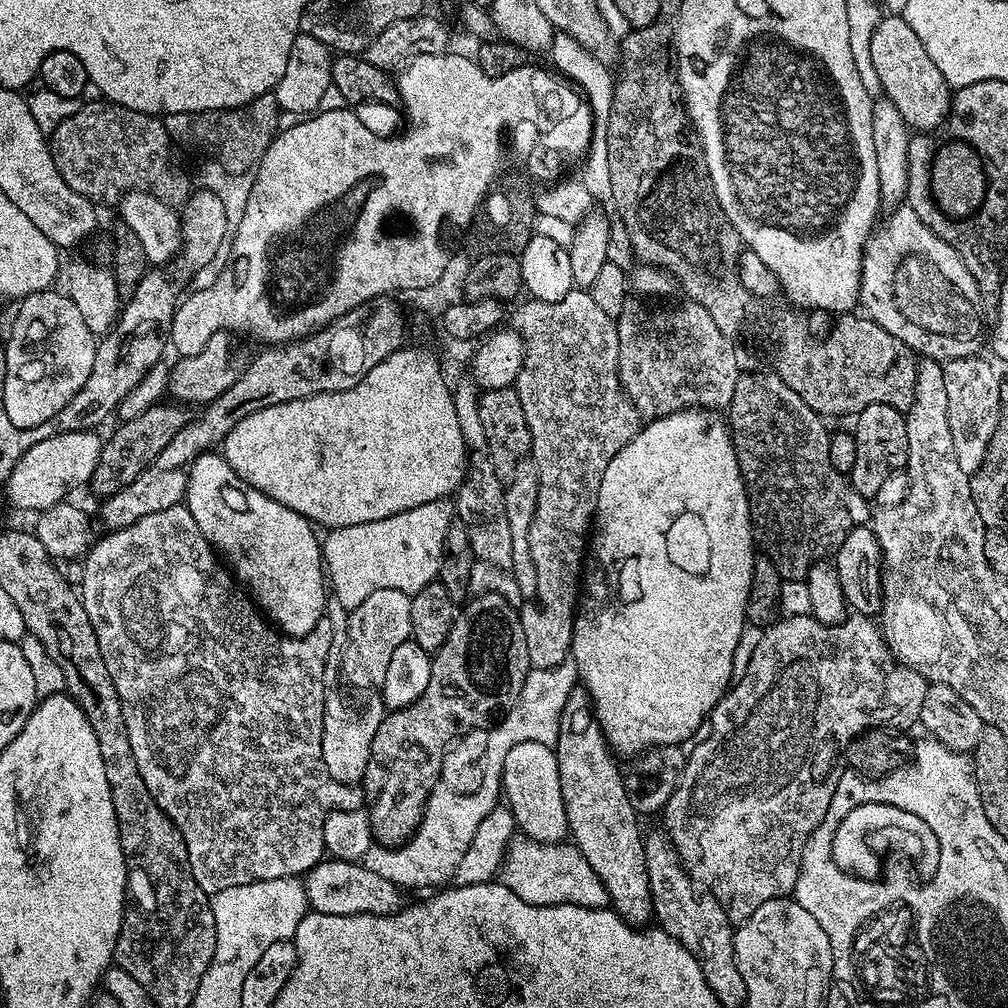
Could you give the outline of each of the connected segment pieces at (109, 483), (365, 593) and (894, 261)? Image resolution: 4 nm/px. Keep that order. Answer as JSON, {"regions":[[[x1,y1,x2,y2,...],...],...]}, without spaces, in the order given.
{"regions":[[[179,402,164,403,147,405,129,415,132,417,125,424,118,425,109,440,103,441,100,457,90,481,90,489,92,488,94,495,107,498,118,494,122,486,130,486,130,482,134,482,134,478,138,478,138,474,142,474,142,470,146,470,146,466,150,466,150,462,154,462,154,458,162,454,162,450,166,450,170,438,174,438,174,434,178,434,178,430,188,424,190,413,185,405]],[[451,499,435,500,429,504,418,506,414,510,402,510,402,514,394,514,390,518,382,518,378,522,362,522,358,526,342,526,333,528,322,540,322,555,327,579,330,581,331,595,346,609,362,606,374,590,402,590,412,597,422,591,427,584,435,581,440,575,442,562,442,546,446,538,446,530,454,518,454,504]],[[900,206,891,213,892,216,884,225,881,223,879,227,873,231,868,237,866,246,864,247,864,256,862,258,862,266,860,267,860,294,858,297,859,307,865,308,867,319,872,320,878,326,882,326,882,330,886,330,890,334,894,334,894,338,898,338,902,342,906,342,906,346,910,346,913,352,921,357,930,360,957,360,958,358,966,358,967,356,977,355,981,351,980,343,986,340,986,324,984,328,985,309,982,307,982,297,980,295,980,287,974,278,974,274,970,274,970,270,966,266,966,262,956,253,954,246,950,246,942,238,938,238,938,234,934,234,934,230,930,230,930,226,926,226,926,222,922,222,922,218,918,218,918,214,914,214,914,210,907,206]]]}

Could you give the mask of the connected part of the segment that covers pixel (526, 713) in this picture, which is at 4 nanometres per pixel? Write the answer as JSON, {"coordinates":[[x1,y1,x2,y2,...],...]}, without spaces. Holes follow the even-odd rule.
{"coordinates":[[569,658,553,669,532,668,526,674,526,682,522,686,522,694,518,694,518,702,513,708,503,713,502,719,495,725,494,760,496,764,504,765,506,754,518,746,518,742,537,740,551,745,558,738,562,712,566,706,566,698,570,698,570,690,578,687,578,673,575,660],[501,723,501,724,500,724],[500,724,500,725,499,725]]}

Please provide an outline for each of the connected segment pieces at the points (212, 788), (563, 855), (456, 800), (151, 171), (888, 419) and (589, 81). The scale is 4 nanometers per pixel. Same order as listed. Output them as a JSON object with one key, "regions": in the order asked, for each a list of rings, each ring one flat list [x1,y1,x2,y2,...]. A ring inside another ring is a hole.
{"regions":[[[183,503,170,506,170,510,158,510,154,514,146,514,146,518,138,518,138,522,109,531,104,535,108,536,102,537,101,540,99,537,83,557,85,574,78,588,80,599,83,600,84,609,90,618,90,626,94,626,94,634,98,638,98,650,102,650,102,662,106,662,106,670,110,670,114,690,118,690,122,718,126,726,126,738,130,738,130,750,134,750,134,762,138,766,138,774,142,774,142,782,146,782,146,790,150,790,154,802,171,818,176,829,182,834,186,842,186,854,190,858,190,870,198,886,202,886,204,892,211,894,226,890,230,886,249,884,255,880,287,876,303,877,312,867,325,859,322,826,330,813,336,808,352,810,364,808,366,804,363,791,334,782,334,778,330,778,330,770,326,770,326,762,322,762,324,671,326,654,330,654,332,637,330,622,326,618,320,620,318,626,314,626,314,630,310,633,297,636,281,634,272,627,258,611,257,605,238,587,233,573,218,559,212,543,205,538,202,530,198,530,194,514,190,514,190,510],[256,660,278,660,278,704,276,704,276,692,274,694,268,692,268,686,272,684,268,676,264,676,260,662],[268,730,274,730,272,736,284,738,286,742,264,740,272,738]],[[520,834,513,838,505,850,504,862,498,873,499,883,504,884,518,898,529,899,528,888,536,884,536,893,530,896,532,903,538,906,554,906,555,904,573,904,583,908,606,908,609,907,608,891,602,886,598,874,590,867,590,862,582,858,576,845,571,842,559,844,540,844,536,840,530,840],[540,860,552,860,548,864,548,872,540,872,536,880,528,876,528,872,536,872,540,868]],[[437,784,436,789,433,790,429,796,428,801,426,802,426,806,424,807,424,816,420,819,420,825,416,828,416,833,414,833,405,844,401,844,399,846,374,846,370,849,369,852,363,858,363,864,370,870,374,870,378,874,382,874,383,876,387,876,390,882,394,882,398,885,399,888,402,890,408,890,408,888,432,888,428,890,436,890,439,889,441,886,447,885,449,881,453,879,455,871,458,870,458,864,462,861,462,856,467,853,467,850,470,849,470,842,471,839,474,838,474,834,477,833,478,826,482,823,482,818,484,814,490,811,494,805,494,799,489,792,489,787,482,787,479,788,476,792,469,792,467,794,461,794,455,792,454,790,450,790,444,784]],[[95,99,89,104,81,103,72,116,51,129,50,147,54,166,58,166,58,174,62,174,66,186,97,206,104,203,115,205,125,192,145,192,166,205,171,205,175,196,188,198,194,192,194,184,191,179,187,180,185,173,175,169,173,157,168,157,170,141,163,119,113,104,110,100]],[[875,404,863,408,855,420,854,435,858,442,858,454,854,458,854,470,850,474,850,488,862,497,875,498,878,490,882,490,882,482,886,482,890,474,901,471,907,465,906,416,897,408]],[[556,34,552,37,552,47,550,49,552,60,556,63,555,71,563,74,588,101,592,108,592,143,590,151,587,153,586,161,594,171,586,176,590,194,597,201,607,201,612,195,610,182,608,181,608,151,606,150,606,130,610,126,610,114,612,113,612,90,614,87,613,75,604,69,604,64,599,55,593,54,588,49,583,48,574,38,563,34]]]}

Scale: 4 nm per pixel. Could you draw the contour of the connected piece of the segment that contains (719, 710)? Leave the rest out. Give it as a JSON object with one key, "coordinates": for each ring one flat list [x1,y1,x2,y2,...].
{"coordinates":[[811,614,800,617,785,616,776,621,775,624,763,629,759,633,760,641,756,644,756,649,752,652,752,657,748,660,748,665,744,668,744,673,739,673,738,679,729,687,724,696,712,707,712,715,710,717,710,727,707,729,708,737,697,746,693,752,687,753,688,761,684,767,684,773,682,778,678,782,678,786,674,790,674,794,670,798,670,802,664,807,662,813,663,831,668,833,670,839,672,839,672,847,676,849,678,855,680,855,680,863,684,865,685,872,696,881,697,885,703,886,707,891,712,893,712,897,716,899,718,903,722,905,724,911,728,914,728,919,732,921,733,925,739,926,743,924,746,918,750,918,750,914,754,914,754,910,758,910,758,906,762,906,762,902,770,902,774,898,779,896,791,897,796,890,796,883,798,882,798,874,800,873,800,863,802,862,802,854,804,853,804,847,806,842,810,838,810,834,814,834,816,827,822,822,822,818,826,818,826,810,830,810,830,798,834,798,834,790,838,786,840,777,842,775,842,760,841,756,847,744,852,741,853,736,867,732,870,728,887,728,889,730,908,730,908,727,913,723,914,725,919,721,922,714,922,701,926,699,926,690,928,689,929,681,925,680,921,672,915,672,914,669,908,667,907,664,901,664,897,662,892,653,888,651,888,645,884,642,881,629,878,627,875,619,861,616,859,614,848,614,839,623,824,623,818,621]]}

